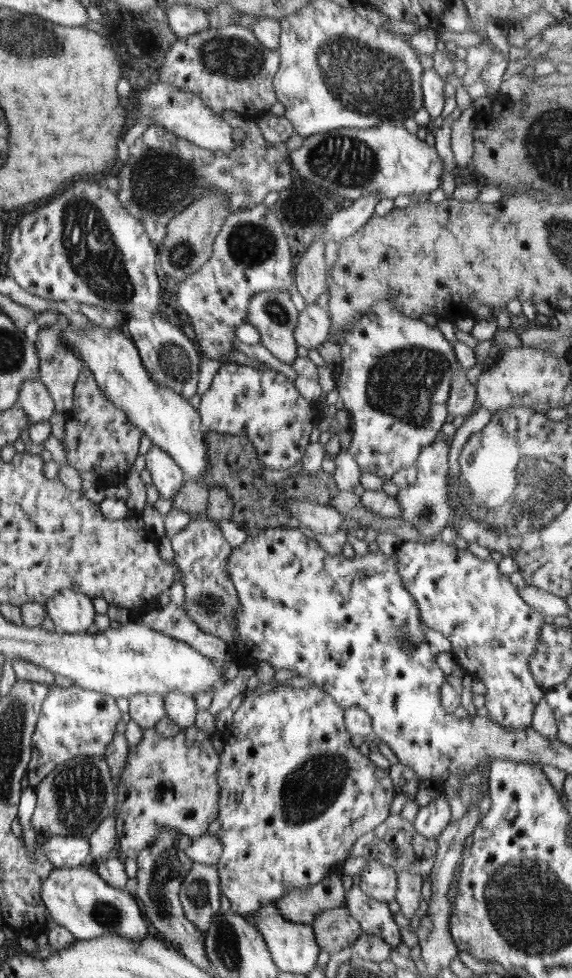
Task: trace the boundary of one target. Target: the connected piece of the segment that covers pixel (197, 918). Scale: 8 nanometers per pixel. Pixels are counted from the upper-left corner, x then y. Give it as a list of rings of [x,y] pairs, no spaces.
[[[193,863],[180,885],[179,899],[184,916],[204,934],[220,908],[219,884],[216,865]]]

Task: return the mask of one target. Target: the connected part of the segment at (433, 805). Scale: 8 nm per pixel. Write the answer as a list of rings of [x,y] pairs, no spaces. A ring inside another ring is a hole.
[[[443,792],[438,793],[426,807],[420,807],[413,821],[415,829],[432,843],[449,825],[450,805],[448,797]]]

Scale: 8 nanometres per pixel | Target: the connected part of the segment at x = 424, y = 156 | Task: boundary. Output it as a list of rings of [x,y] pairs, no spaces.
[[[382,122],[378,127],[366,129],[340,128],[306,137],[302,146],[287,154],[294,170],[301,177],[310,180],[314,185],[320,185],[330,192],[336,192],[340,199],[351,198],[353,201],[367,194],[377,194],[380,197],[398,198],[400,194],[430,194],[442,184],[444,161],[438,155],[434,146],[420,140],[416,135],[398,123]]]

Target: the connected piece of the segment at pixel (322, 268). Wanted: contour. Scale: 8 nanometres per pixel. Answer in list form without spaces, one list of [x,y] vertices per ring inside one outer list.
[[[323,238],[315,240],[303,252],[294,270],[298,292],[303,296],[306,305],[316,303],[318,296],[327,290],[325,244]]]

